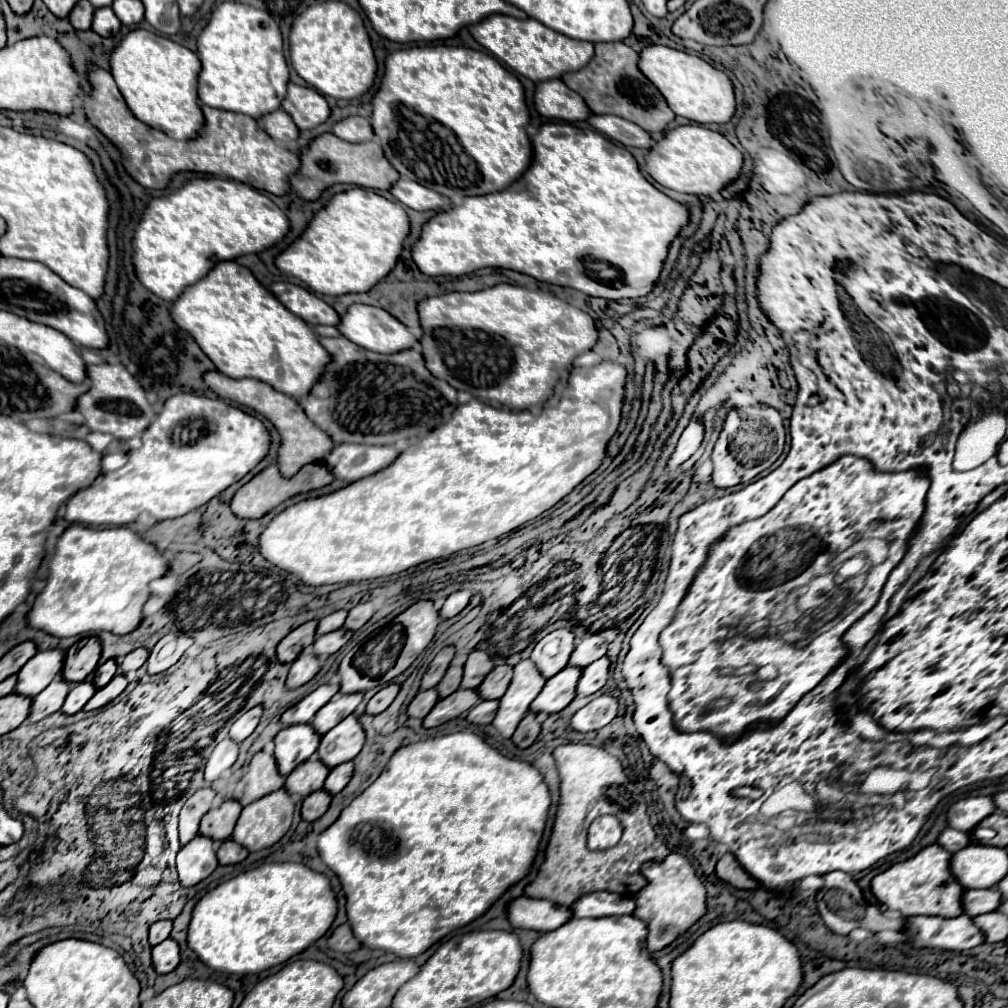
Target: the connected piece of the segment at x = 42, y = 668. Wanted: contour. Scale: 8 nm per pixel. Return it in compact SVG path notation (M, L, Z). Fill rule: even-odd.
M54 648L38 652L18 672L16 694L34 698L56 678L56 674L62 670L62 664L64 664L64 650Z

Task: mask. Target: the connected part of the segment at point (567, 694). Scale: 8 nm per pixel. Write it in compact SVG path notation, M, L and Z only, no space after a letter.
M566 666L562 670L562 674L552 676L546 682L546 686L542 688L542 692L538 694L538 698L534 698L530 710L536 714L538 712L554 714L554 712L560 712L562 708L566 708L576 696L576 684L578 684L580 672L582 670L576 666Z

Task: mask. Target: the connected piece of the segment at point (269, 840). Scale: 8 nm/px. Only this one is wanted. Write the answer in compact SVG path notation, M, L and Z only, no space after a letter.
M286 788L266 794L252 804L244 806L238 824L234 828L234 842L256 852L278 842L292 824L294 814L294 794Z

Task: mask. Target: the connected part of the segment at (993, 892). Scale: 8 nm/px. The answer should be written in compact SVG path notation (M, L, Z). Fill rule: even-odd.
M986 888L986 890L966 890L962 894L962 908L968 912L972 918L978 914L994 912L1002 900L1002 894L996 888Z

